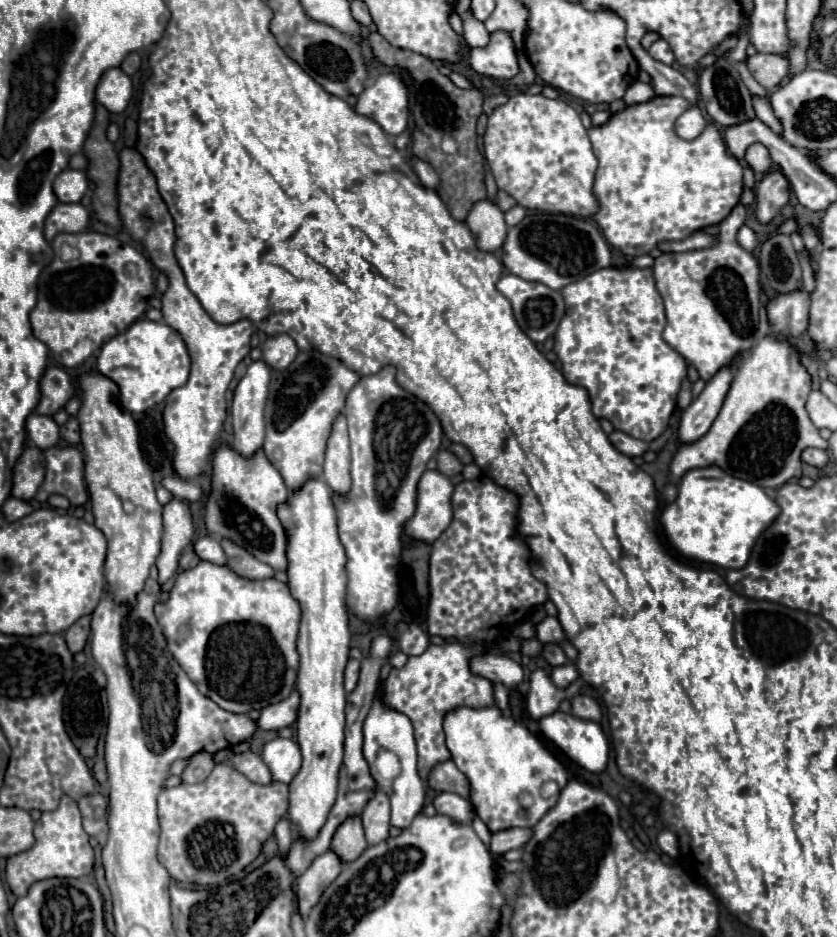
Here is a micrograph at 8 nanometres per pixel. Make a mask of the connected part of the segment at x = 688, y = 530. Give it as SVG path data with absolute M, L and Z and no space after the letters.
M710 466L688 470L682 476L678 498L664 508L660 522L680 554L722 568L742 568L750 558L754 542L778 514L780 506L760 486Z

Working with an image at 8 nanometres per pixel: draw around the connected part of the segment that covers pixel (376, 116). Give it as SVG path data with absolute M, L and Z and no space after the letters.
M382 74L358 96L354 110L374 120L388 136L398 136L408 126L408 90L396 74Z

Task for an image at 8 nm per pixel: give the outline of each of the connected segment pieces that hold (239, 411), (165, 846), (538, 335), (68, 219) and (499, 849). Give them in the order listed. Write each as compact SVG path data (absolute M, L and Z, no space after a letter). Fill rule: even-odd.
M252 362L248 366L246 376L240 380L238 388L234 390L234 402L232 402L232 428L234 428L234 440L232 448L242 458L252 458L258 450L262 450L266 424L264 424L264 406L268 398L268 384L270 384L270 370L268 366L260 362Z
M216 764L210 778L198 784L180 784L176 788L164 788L158 796L158 820L160 820L160 844L158 858L166 866L174 880L188 884L218 884L240 874L262 850L262 844L272 836L276 822L288 812L288 784L276 782L270 786L258 786L250 782L230 764ZM224 822L234 828L234 848L230 848L230 832L224 832Z
M504 274L498 280L496 288L510 300L516 322L528 334L530 340L544 342L548 336L554 336L558 322L562 320L562 314L564 314L564 298L560 296L558 290L552 290L540 282L526 282L514 274Z
M58 202L46 218L44 236L48 242L60 232L86 232L90 226L90 210L82 204L62 204Z
M508 828L498 834L492 834L490 848L496 854L504 854L506 850L522 848L532 838L532 828Z

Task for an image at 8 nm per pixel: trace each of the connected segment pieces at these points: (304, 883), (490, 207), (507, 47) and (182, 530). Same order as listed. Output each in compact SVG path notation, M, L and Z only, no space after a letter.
M328 850L326 854L318 856L298 878L298 912L304 920L310 916L312 908L320 902L324 890L334 882L340 870L342 862L332 850Z
M480 200L472 206L466 216L466 226L472 230L478 248L486 252L498 250L508 234L504 212L490 200Z
M492 34L486 50L470 50L470 66L490 78L514 78L518 74L518 60L514 46L506 34Z
M172 498L164 504L164 538L162 538L162 552L156 560L158 568L158 584L164 586L172 580L178 572L178 562L186 546L190 546L194 536L194 522L190 506L180 500Z

